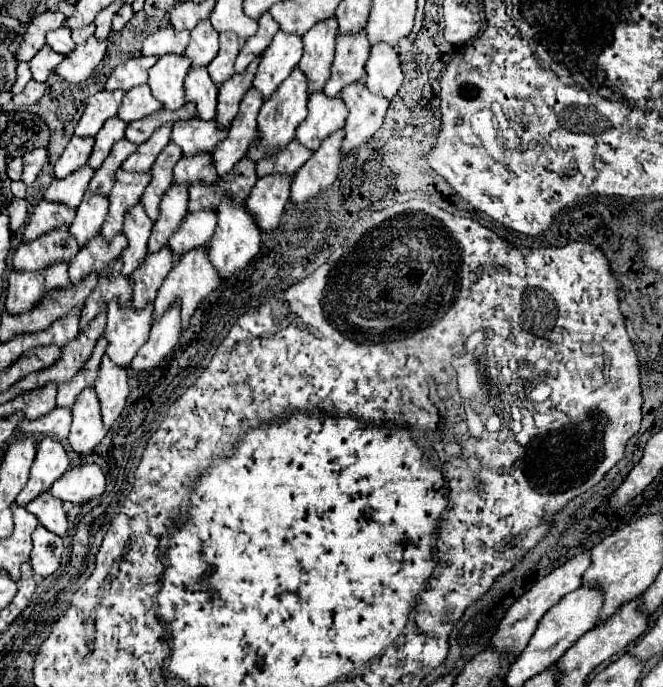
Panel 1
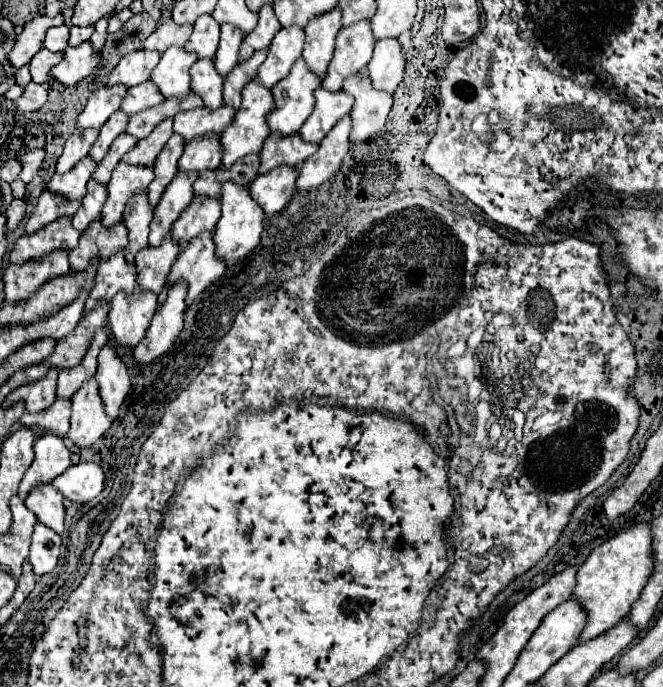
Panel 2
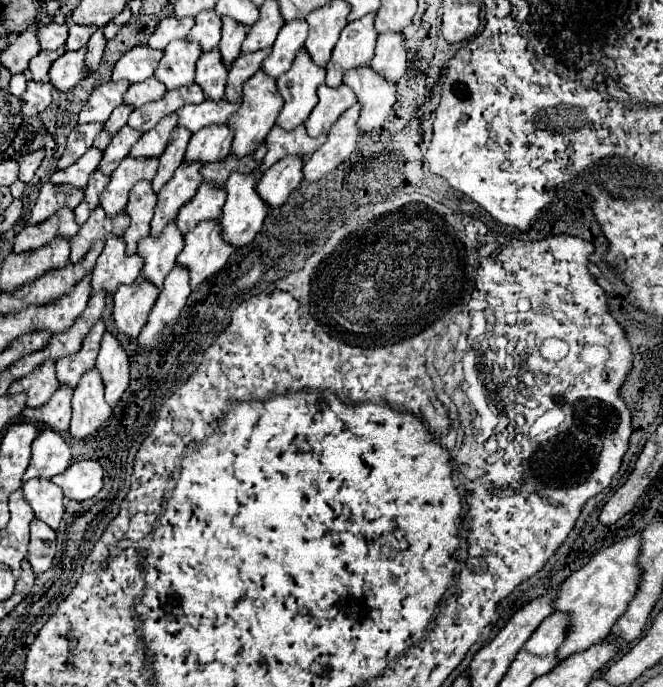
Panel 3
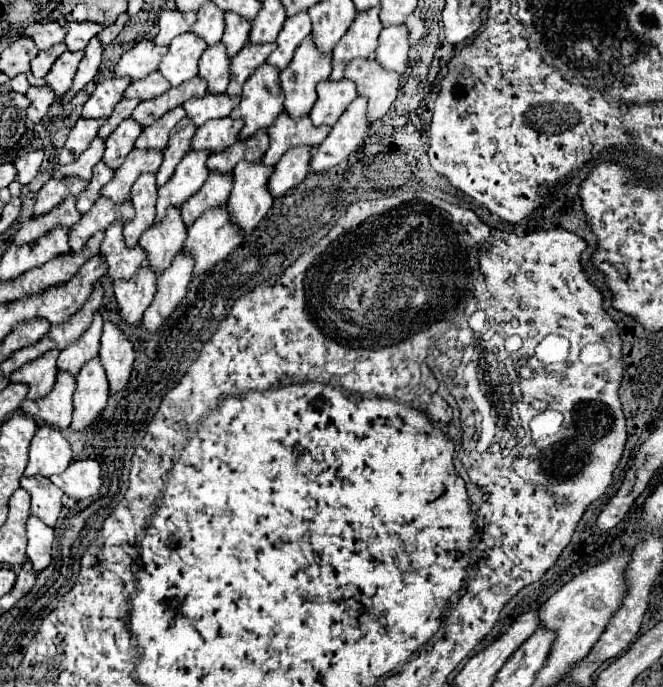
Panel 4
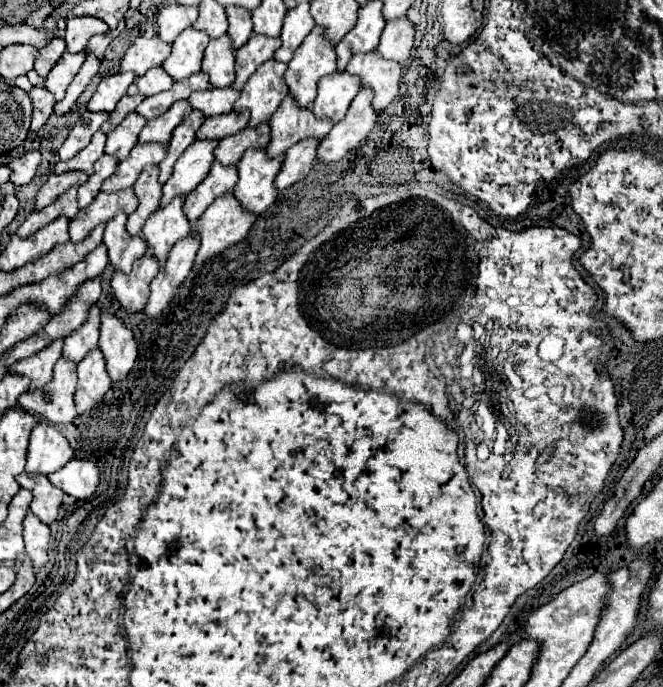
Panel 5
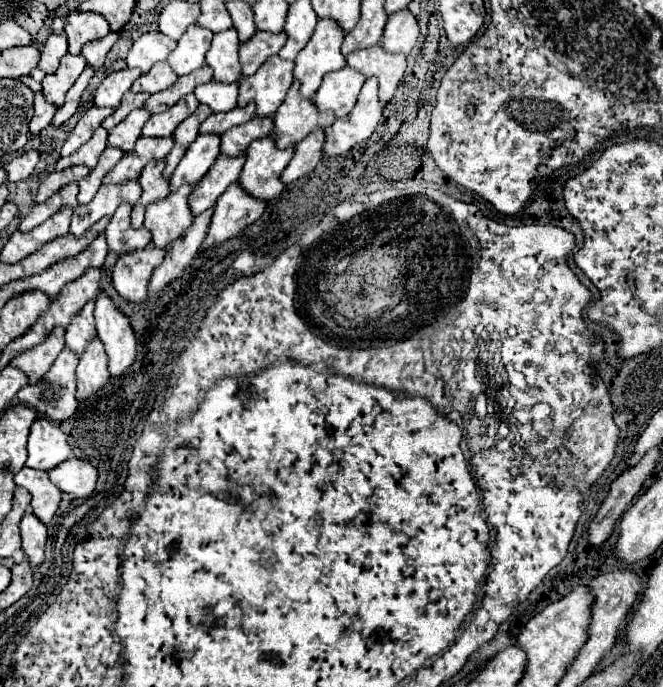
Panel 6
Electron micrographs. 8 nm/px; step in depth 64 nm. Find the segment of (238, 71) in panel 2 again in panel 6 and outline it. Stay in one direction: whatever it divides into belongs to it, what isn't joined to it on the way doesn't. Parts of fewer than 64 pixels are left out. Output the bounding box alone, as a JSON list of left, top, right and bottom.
[238,32,286,76]

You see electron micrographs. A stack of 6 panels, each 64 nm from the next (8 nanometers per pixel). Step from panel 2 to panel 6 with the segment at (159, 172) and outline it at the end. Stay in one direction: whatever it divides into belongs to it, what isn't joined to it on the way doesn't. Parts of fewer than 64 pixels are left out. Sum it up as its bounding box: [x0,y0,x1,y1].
[164,106,212,178]

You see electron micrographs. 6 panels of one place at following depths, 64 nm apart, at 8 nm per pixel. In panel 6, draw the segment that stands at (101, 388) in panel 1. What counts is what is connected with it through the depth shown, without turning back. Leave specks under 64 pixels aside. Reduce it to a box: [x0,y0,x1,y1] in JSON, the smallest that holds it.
[96,290,136,378]

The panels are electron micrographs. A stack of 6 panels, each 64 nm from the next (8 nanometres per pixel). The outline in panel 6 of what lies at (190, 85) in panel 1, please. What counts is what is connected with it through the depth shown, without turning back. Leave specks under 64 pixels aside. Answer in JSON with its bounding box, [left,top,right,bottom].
[206,30,240,84]

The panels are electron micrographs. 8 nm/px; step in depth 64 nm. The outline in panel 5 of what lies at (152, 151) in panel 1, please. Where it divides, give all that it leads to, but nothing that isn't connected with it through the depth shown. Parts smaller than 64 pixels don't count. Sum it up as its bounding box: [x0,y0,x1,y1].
[138,102,192,144]

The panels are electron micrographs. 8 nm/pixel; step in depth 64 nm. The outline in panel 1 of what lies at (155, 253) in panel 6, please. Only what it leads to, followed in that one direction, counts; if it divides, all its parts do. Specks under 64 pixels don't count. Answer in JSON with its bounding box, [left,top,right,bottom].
[102,302,154,368]

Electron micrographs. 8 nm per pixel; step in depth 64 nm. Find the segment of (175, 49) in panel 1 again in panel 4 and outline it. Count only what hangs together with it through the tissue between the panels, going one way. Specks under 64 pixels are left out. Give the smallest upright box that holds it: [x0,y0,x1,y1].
[152,8,196,46]

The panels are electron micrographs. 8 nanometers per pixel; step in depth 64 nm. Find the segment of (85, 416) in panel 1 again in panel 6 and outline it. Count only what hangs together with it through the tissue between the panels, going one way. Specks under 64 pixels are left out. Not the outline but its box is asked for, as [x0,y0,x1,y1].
[76,338,110,404]

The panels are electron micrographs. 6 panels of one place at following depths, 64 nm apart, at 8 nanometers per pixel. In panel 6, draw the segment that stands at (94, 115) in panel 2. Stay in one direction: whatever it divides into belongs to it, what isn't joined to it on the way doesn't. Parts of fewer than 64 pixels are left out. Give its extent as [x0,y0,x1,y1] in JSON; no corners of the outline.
[94,68,142,108]

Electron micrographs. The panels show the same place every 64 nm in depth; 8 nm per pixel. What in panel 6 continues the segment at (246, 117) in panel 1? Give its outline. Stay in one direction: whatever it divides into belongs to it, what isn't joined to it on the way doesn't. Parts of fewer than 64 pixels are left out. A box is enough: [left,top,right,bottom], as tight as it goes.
[238,56,292,118]

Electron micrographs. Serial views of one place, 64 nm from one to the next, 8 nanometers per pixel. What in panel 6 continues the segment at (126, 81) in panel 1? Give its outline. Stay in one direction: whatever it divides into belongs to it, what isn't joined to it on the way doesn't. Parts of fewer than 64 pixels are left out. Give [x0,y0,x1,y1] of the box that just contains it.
[126,32,176,72]

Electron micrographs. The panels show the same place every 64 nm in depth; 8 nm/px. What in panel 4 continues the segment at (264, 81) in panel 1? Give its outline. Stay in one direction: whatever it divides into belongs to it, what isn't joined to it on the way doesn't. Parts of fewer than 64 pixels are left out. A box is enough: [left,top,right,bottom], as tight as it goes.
[266,12,312,70]

